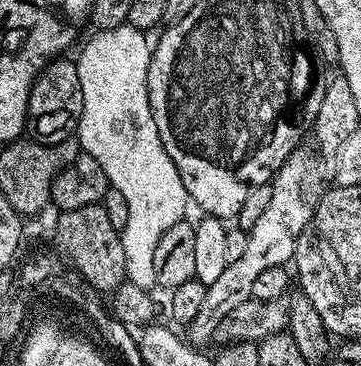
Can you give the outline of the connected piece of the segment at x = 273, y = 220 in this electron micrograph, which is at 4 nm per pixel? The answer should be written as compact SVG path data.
M295 150L290 153L289 158L282 163L272 183L272 202L268 202L268 210L260 214L256 226L248 229L248 238L245 251L238 260L227 263L224 270L211 279L206 287L204 302L198 307L197 314L191 320L188 331L189 341L195 345L213 337L218 322L233 310L241 302L252 297L252 287L255 279L270 267L287 265L294 256L296 242L308 226L308 222L314 213L314 207L318 204L320 187L318 188L318 176L310 165L308 157L302 150Z

